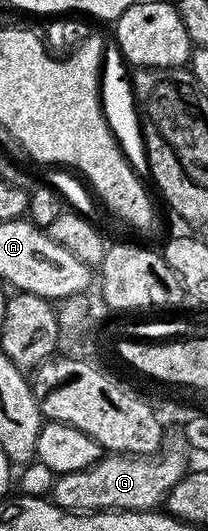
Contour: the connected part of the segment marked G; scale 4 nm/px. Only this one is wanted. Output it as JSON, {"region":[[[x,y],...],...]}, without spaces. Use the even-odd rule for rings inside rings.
{"region":[[[160,451],[153,456],[128,456],[126,454],[104,454],[93,466],[85,470],[62,473],[51,487],[49,499],[66,512],[90,514],[92,512],[153,512],[164,503],[177,482],[187,475],[189,465],[179,452]]]}

